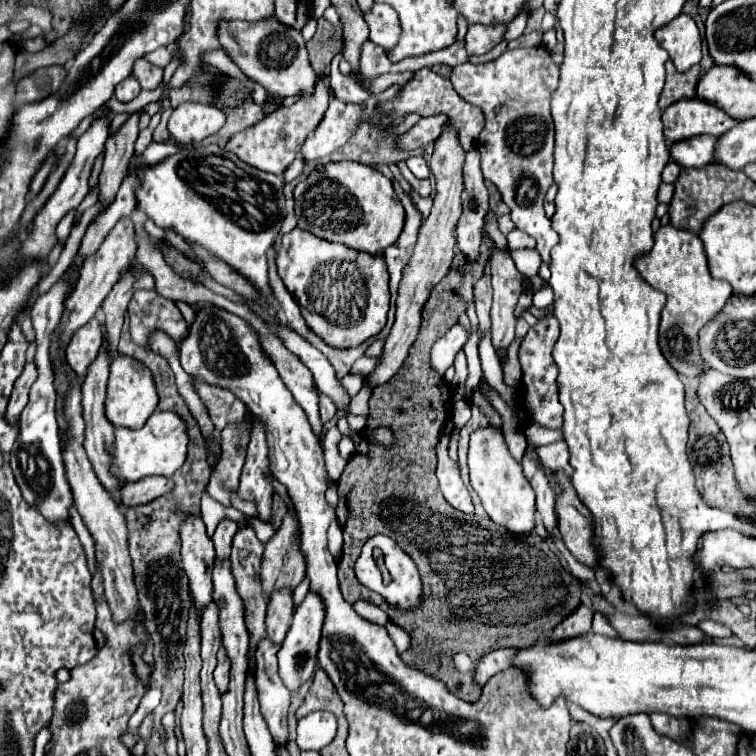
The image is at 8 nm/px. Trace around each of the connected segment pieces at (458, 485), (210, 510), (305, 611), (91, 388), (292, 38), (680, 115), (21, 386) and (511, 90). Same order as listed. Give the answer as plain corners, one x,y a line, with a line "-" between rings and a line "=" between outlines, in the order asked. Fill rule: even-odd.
445,425
443,433
439,435
439,443
437,443
437,479
439,479
439,486
444,498
451,506
463,511
463,513
473,513
473,501
471,501
471,495
469,495
463,479
459,477
457,461
453,461
447,453
451,429
453,429
453,425
=
203,491
203,497
201,497
201,517
205,521
205,527
207,527
207,535
211,537
211,533
215,531
215,527
219,525
219,519
233,519
240,524
243,521
243,513
239,513
237,509
233,507
225,507
221,505
219,501
215,501
213,497
209,497
207,491
=
307,593
303,603
297,607
297,613
293,615
289,633
277,653
279,659
279,675
283,683
295,691
301,683
305,683
309,677
313,677
315,667
317,667
317,651
319,651
319,639
321,639
321,627
323,627
323,617
325,617
325,605
323,599
317,593
=
103,341
103,347
99,349
99,355
97,355
97,359
91,363
91,367
89,367
89,373
87,373
87,377
85,377
85,381
83,381
83,385
81,385
81,395
83,395
83,419
85,419
85,443
83,443
83,447
85,447
85,451
87,451
87,457
89,457
89,461
91,461
91,465
93,465
93,469
95,469
95,475
97,475
97,479
99,479
99,483
107,489
107,491
111,491
111,493
115,493
115,501
117,503
121,503
121,497
119,497
119,487
123,485
119,479
115,479
113,477
113,473
111,473
111,445
113,445
113,431
115,431
115,427
107,421
107,417
105,417
105,389
107,389
107,375
109,375
109,365
111,365
111,361
113,361
113,355
109,353
109,349
107,349
107,341
=
271,15
267,21
219,21
219,43
227,51
229,59
253,81
261,83
269,93
277,97
289,97
301,93
307,99
315,87
315,71
309,65
305,39
301,31
279,25
277,17
=
681,99
663,111
665,137
669,143
703,133
719,137
727,133
735,123
737,119
701,99
=
27,363
25,365
25,371
21,373
21,377
15,381
13,385
13,393
11,393
11,399
9,399
9,405
7,405
7,423
9,425
17,425
19,421
19,415
23,411
23,407
27,405
27,399
29,399
29,389
31,385
35,383
37,379
37,369
35,369
35,363
=
543,45
519,47
483,65
463,63
453,67
451,83
461,99
485,113
485,129
477,141
483,177
499,189
511,209
515,227
531,235
537,241
537,251
549,257
551,247
559,241
543,211
545,193
553,185
553,119
549,101
559,83
559,65
553,63
-
531,185
537,187
537,193
527,195
523,187

